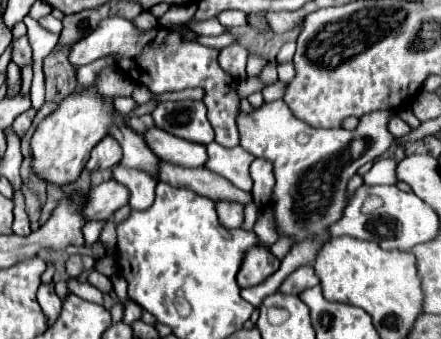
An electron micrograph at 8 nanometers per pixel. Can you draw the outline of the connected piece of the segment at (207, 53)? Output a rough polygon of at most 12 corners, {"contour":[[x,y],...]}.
{"contour":[[119,16],[71,46],[153,94],[203,88],[215,142],[239,146],[241,98],[215,48]]}

